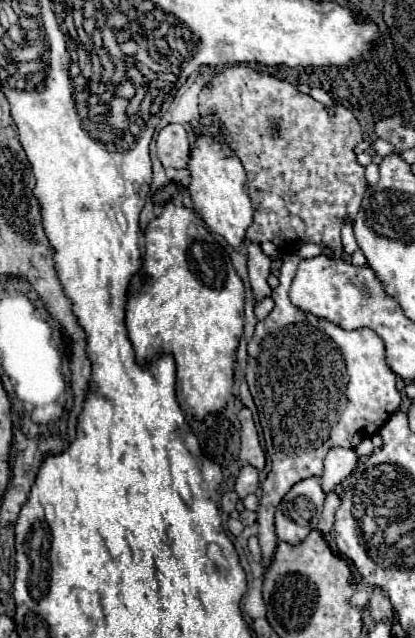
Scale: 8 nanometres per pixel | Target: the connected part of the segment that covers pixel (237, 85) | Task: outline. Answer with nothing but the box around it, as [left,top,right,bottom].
[202,65,368,257]

